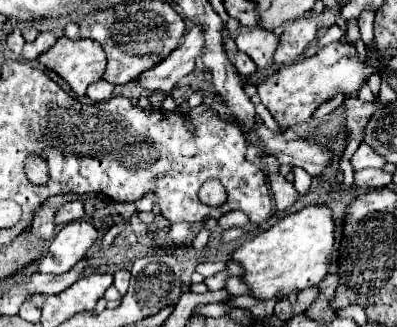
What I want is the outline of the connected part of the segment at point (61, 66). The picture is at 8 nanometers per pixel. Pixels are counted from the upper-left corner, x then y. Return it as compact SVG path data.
M60 37L54 47L38 57L38 61L56 71L78 97L86 97L88 85L100 81L106 69L106 55L100 43L92 39L72 41Z

